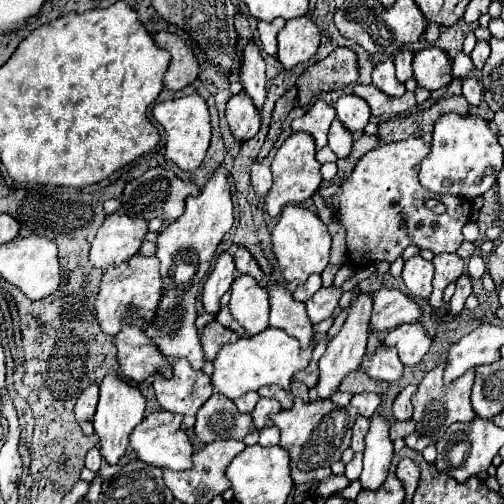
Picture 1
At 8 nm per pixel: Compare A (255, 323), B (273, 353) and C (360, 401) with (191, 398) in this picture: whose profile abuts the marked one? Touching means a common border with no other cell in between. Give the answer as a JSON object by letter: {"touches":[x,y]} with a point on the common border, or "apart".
{"A":"apart","B":{"touches":[211,384]},"C":"apart"}

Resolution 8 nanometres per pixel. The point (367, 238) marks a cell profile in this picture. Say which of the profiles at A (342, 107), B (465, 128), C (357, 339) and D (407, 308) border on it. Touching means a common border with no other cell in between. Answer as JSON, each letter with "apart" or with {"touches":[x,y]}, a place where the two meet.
{"A":"apart","B":{"touches":[418,172]},"C":"apart","D":"apart"}

